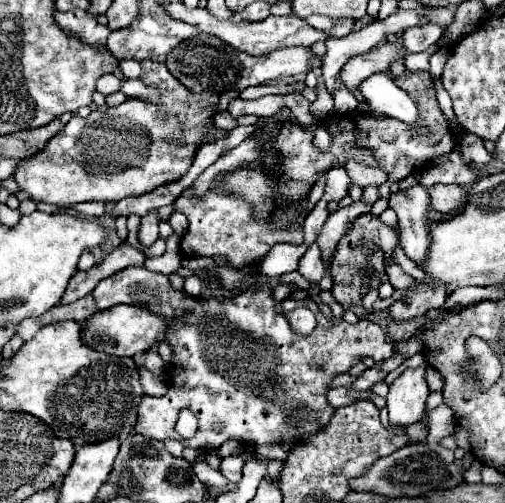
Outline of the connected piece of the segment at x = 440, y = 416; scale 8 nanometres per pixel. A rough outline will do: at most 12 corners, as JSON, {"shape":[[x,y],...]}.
{"shape":[[442,403],[430,413],[426,445],[454,461],[440,441],[456,429],[454,411]]}

